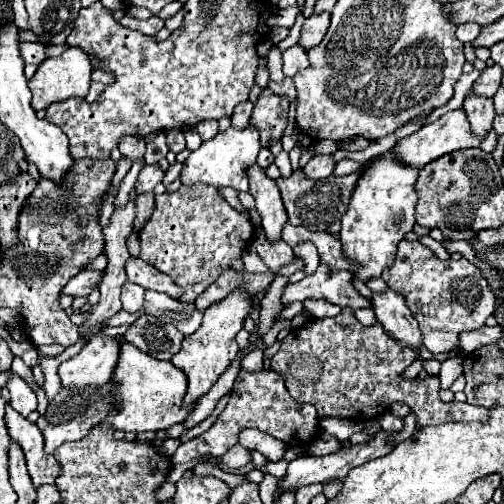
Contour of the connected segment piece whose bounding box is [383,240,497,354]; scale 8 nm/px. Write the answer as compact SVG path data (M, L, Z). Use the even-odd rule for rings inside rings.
M403 240L399 244L395 264L383 272L383 280L391 290L405 296L407 306L421 328L423 346L427 346L431 354L453 350L459 344L459 334L481 328L487 316L493 314L497 302L477 266L465 258L439 260L431 248L417 240Z

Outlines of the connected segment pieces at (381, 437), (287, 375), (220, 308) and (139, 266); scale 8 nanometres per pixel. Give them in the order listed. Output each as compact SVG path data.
M379 432L371 442L367 444L353 444L349 448L343 448L341 452L335 452L335 454L327 454L327 456L299 456L295 460L289 462L287 466L287 472L285 476L281 476L277 480L277 490L279 492L289 492L289 490L299 490L301 486L307 486L307 484L313 484L313 482L327 482L331 478L339 478L343 480L347 476L347 472L355 466L361 466L373 458L379 458L383 454L389 454L389 450L393 446L387 446L387 434L389 432Z
M341 310L333 318L311 318L303 328L291 330L283 340L279 352L271 358L271 368L283 376L285 386L293 400L307 402L317 408L319 418L349 418L357 422L369 422L379 418L393 402L407 404L417 420L417 426L445 424L445 422L487 422L489 408L473 406L469 402L443 402L439 398L439 378L425 380L403 380L401 372L417 358L413 350L403 350L399 342L387 338L379 324L363 326L351 310Z
M235 290L215 306L209 306L203 314L201 326L185 336L183 348L171 358L171 362L187 374L187 394L183 400L183 406L193 406L203 394L211 390L211 386L217 382L217 378L229 368L233 358L239 352L239 344L235 342L235 334L243 328L243 320L249 316L251 310L251 296L245 290Z
M131 256L125 264L125 272L127 272L127 280L133 284L139 284L143 288L151 288L157 292L167 292L171 298L179 298L181 290L175 286L175 282L159 272L155 266L151 266L149 262Z

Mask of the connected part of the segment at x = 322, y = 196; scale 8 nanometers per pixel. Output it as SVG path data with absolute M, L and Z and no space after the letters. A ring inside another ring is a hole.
M367 160L359 172L349 174L349 176L329 176L323 180L309 180L301 174L301 170L295 170L291 178L277 178L277 186L281 190L281 198L285 204L285 210L289 214L289 222L293 226L305 226L307 230L313 232L325 232L333 222L341 220L343 214L347 212L353 188L357 186L357 180L363 176L363 172L371 166L371 160Z

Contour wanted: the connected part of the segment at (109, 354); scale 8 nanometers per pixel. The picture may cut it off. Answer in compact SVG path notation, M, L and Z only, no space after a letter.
M101 334L93 336L77 356L65 360L59 366L59 378L63 388L97 388L107 384L111 380L111 370L115 370L117 356L119 344L113 338L103 338Z

